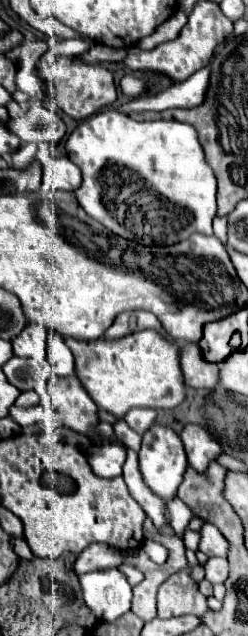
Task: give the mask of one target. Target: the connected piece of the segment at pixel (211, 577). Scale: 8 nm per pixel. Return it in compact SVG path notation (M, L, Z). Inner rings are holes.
M211 557L205 565L205 579L209 583L225 583L227 575L229 575L229 565L227 565L227 559L219 559L219 557Z

